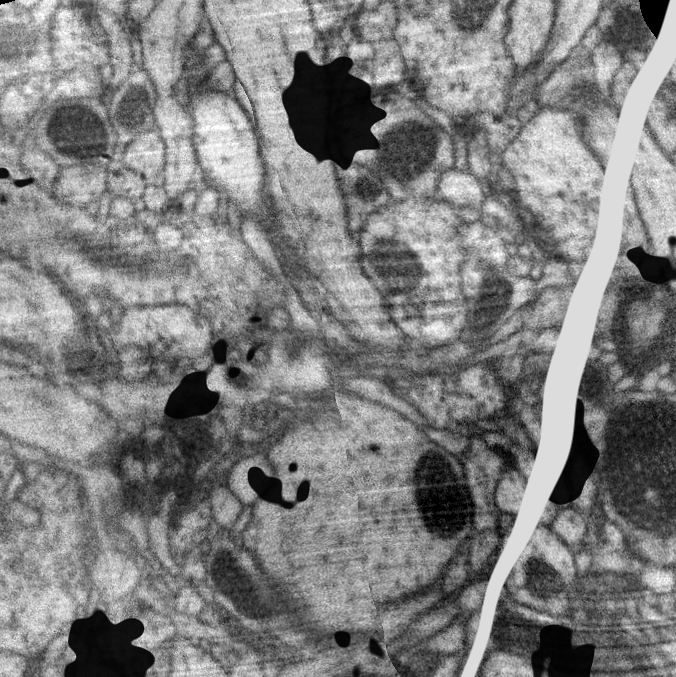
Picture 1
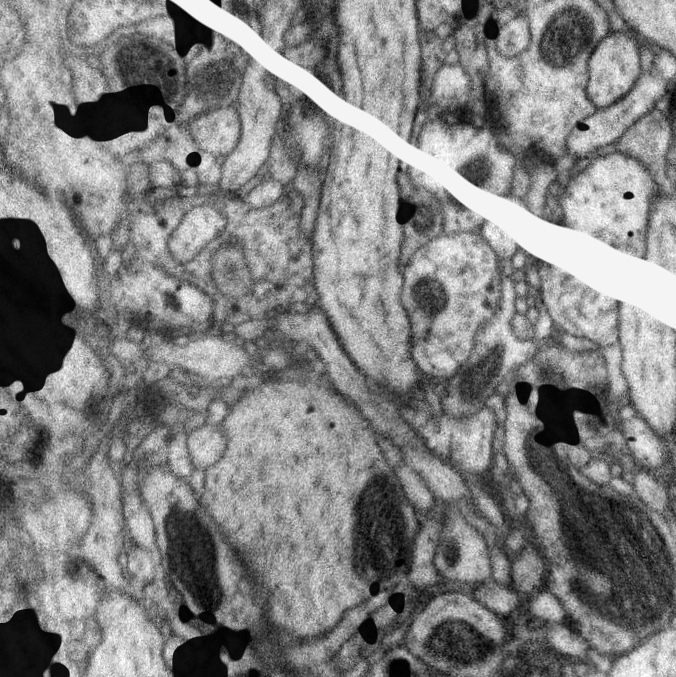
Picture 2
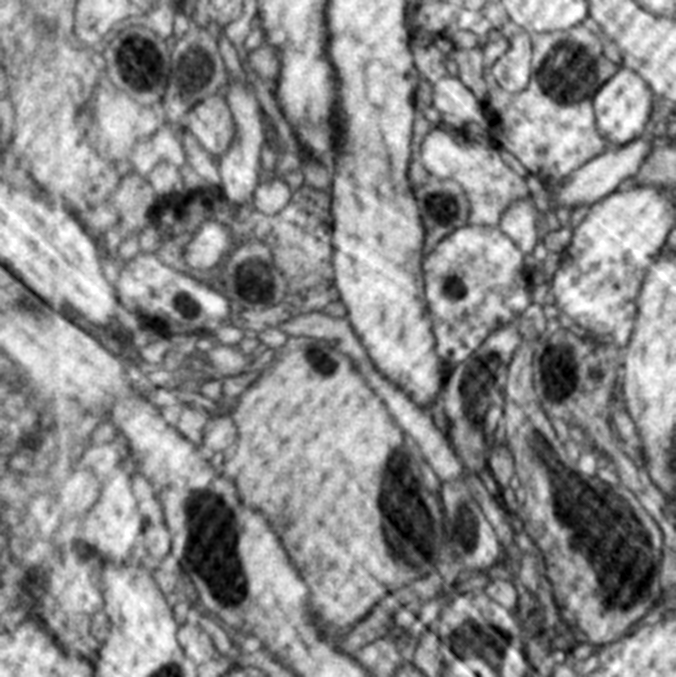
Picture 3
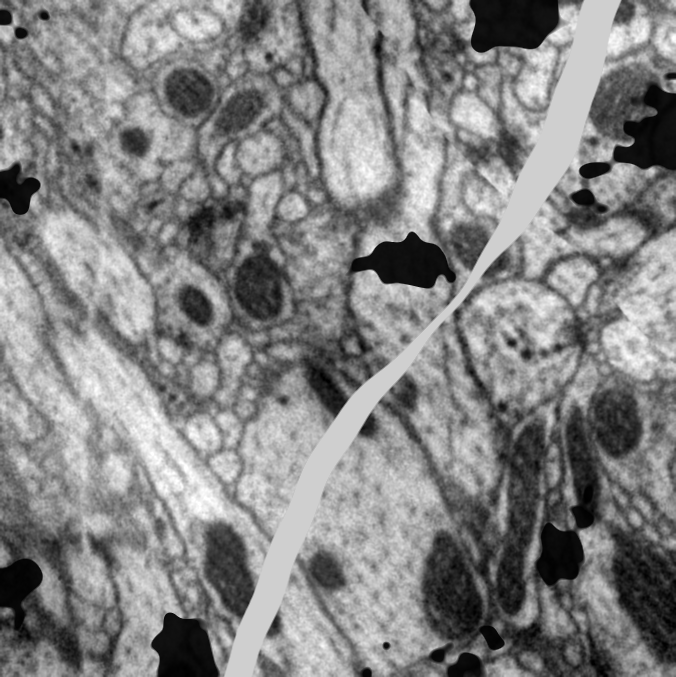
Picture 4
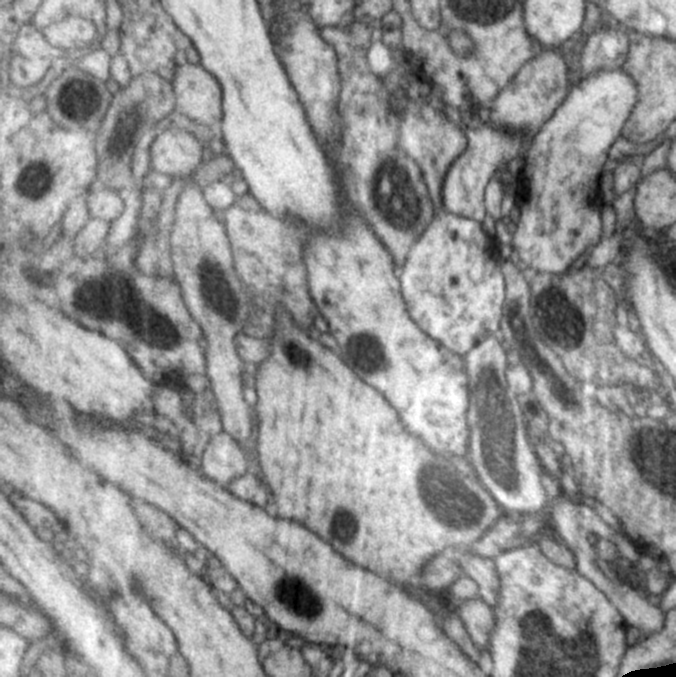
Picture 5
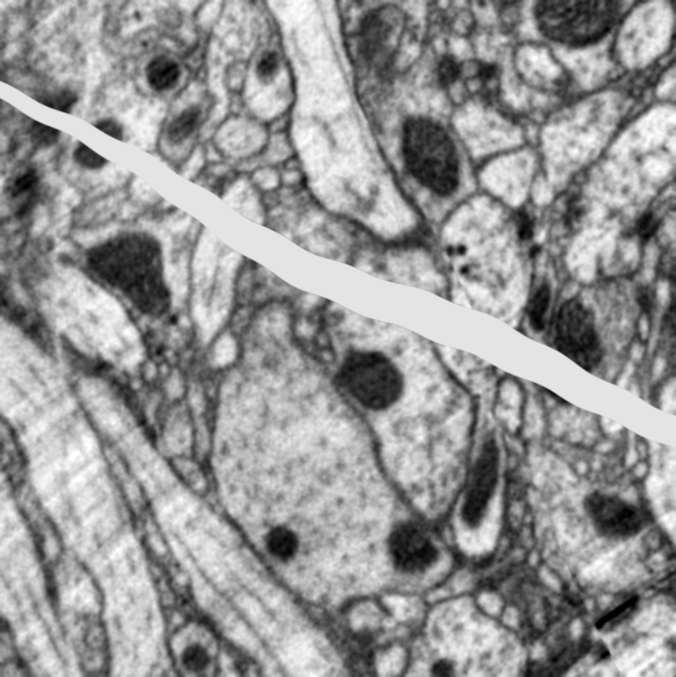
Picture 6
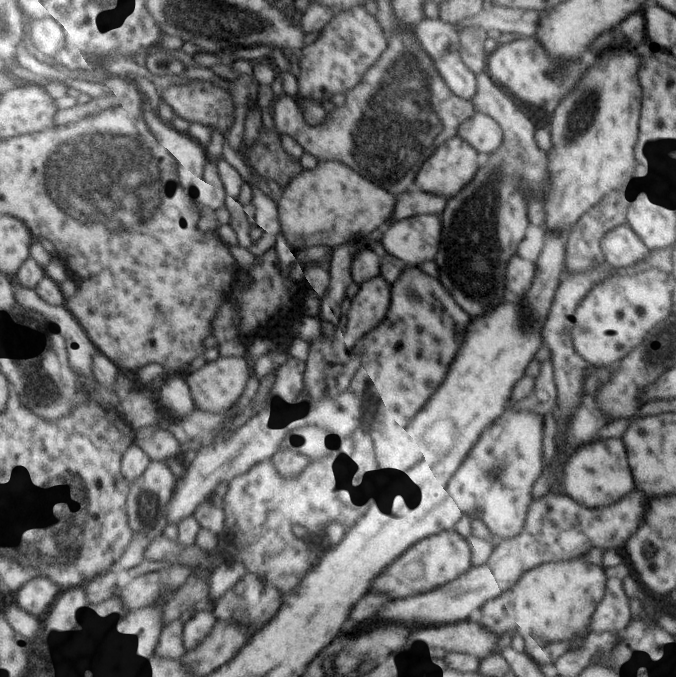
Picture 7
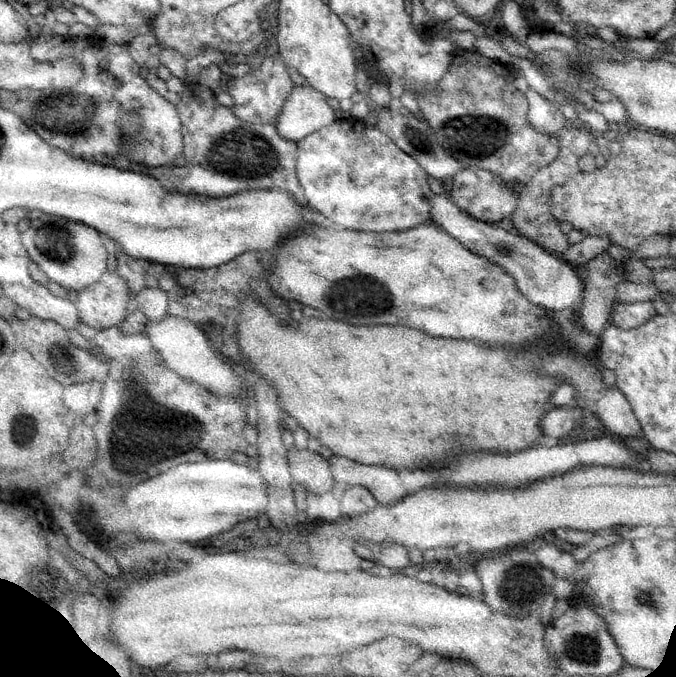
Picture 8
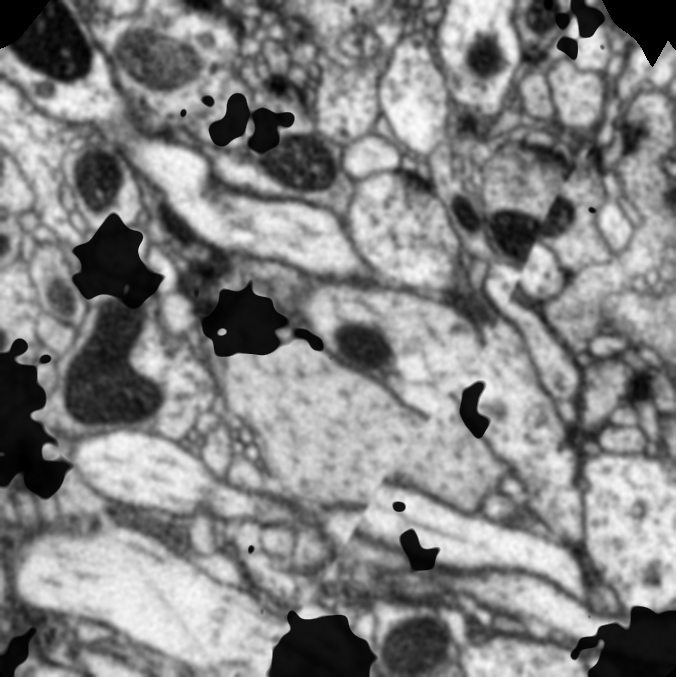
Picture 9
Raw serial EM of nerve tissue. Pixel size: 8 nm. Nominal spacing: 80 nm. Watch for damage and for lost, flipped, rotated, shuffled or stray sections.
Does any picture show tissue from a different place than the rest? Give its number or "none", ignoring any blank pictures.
7

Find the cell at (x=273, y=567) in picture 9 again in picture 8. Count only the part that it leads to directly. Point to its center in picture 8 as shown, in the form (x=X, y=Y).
(x=394, y=554)

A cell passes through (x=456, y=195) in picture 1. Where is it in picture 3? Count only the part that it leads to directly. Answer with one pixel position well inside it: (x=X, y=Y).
(x=521, y=224)

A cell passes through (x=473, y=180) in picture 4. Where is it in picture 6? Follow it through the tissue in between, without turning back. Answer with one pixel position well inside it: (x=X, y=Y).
(x=485, y=131)

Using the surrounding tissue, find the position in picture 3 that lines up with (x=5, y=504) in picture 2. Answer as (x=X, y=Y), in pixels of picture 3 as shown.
(x=12, y=489)

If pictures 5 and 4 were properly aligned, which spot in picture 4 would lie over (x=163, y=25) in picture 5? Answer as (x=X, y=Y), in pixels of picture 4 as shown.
(x=289, y=32)

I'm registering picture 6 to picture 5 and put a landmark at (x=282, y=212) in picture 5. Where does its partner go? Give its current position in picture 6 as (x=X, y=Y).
(x=332, y=201)

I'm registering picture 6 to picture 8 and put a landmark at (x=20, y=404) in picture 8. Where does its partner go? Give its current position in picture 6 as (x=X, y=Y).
(x=121, y=122)

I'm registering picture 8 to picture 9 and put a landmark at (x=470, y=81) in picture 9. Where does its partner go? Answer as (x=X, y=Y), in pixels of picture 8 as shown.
(x=365, y=11)

